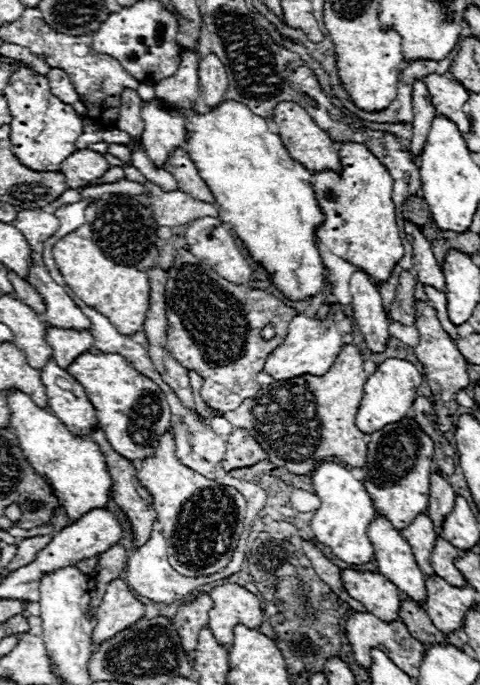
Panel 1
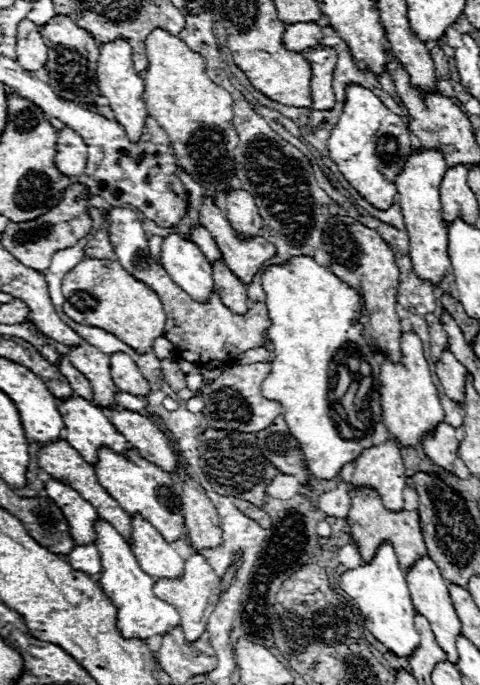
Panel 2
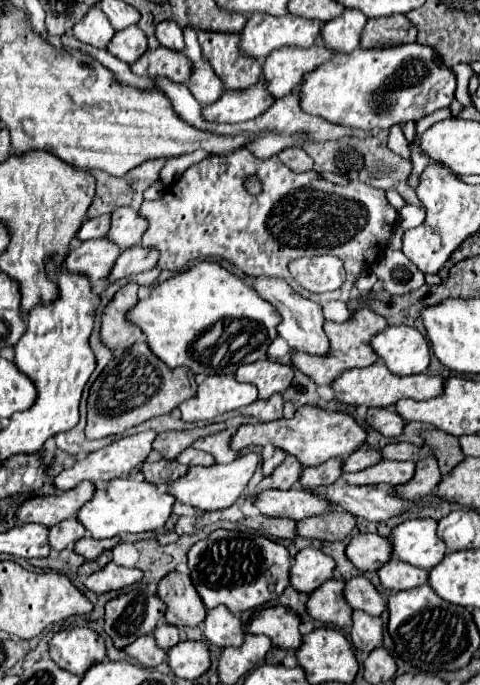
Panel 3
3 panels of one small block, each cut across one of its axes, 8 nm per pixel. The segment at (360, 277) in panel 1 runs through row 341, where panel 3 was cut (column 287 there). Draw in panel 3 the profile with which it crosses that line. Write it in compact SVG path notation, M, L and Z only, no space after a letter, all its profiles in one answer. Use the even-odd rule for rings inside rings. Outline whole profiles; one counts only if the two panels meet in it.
M258 360L252 364L242 364L236 370L236 380L252 382L258 386L258 398L270 398L276 392L284 392L294 378L292 366L280 364L276 360Z

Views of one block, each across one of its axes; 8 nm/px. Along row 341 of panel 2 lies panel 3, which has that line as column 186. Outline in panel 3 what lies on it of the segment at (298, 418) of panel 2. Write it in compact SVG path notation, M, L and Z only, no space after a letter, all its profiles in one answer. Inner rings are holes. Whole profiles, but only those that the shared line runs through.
M210 260L196 262L194 266L160 282L150 294L150 298L140 300L128 312L128 318L142 328L150 350L162 362L166 362L170 368L188 366L194 374L210 374L210 372L232 374L240 364L266 358L266 350L270 342L278 336L276 326L280 324L280 314L276 314L276 308L270 302L262 300L252 290L252 286L244 284L238 276L228 272L224 266ZM220 320L230 320L230 322L240 320L242 326L236 328L236 334L240 336L240 332L246 332L248 342L236 352L228 350L226 354L220 354L220 356L212 352L212 364L204 364L190 354L190 346L200 336L210 332L212 326Z

